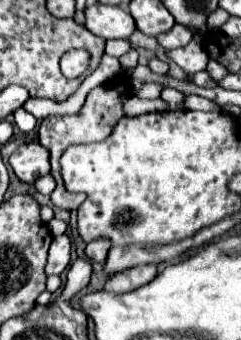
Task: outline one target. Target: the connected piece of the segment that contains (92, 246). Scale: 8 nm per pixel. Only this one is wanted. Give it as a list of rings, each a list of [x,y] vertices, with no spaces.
[[[94,240],[86,246],[86,256],[92,260],[92,262],[104,262],[106,256],[108,256],[108,250],[110,250],[110,240]]]

